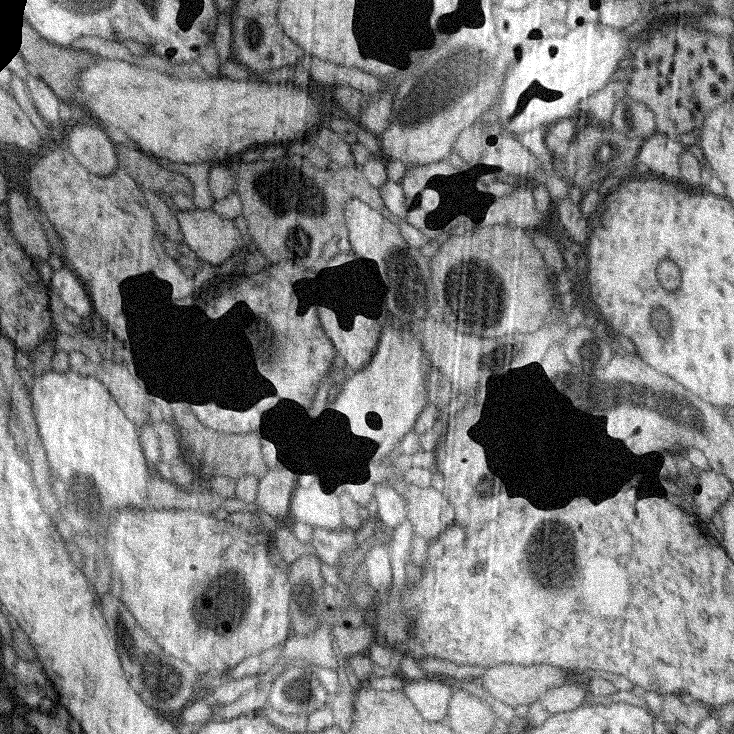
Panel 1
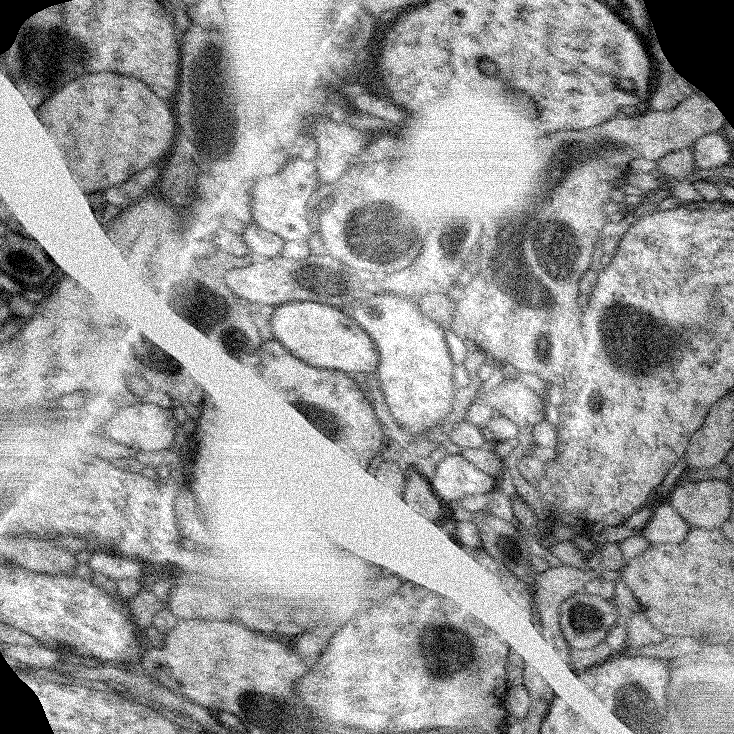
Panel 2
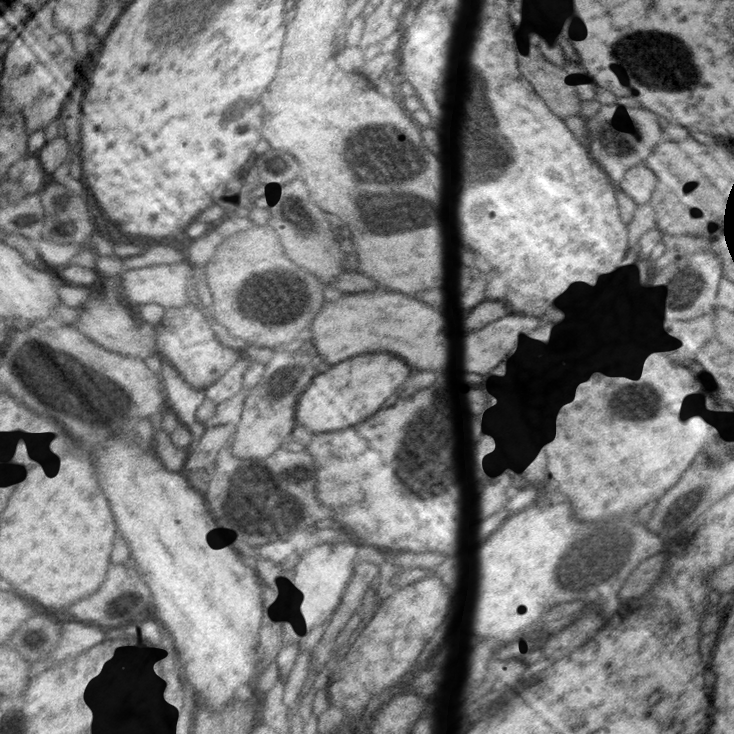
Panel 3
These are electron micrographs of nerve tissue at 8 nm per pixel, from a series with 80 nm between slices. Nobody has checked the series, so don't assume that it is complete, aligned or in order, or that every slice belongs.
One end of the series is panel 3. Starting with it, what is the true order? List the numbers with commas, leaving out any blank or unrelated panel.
3, 2, 1

